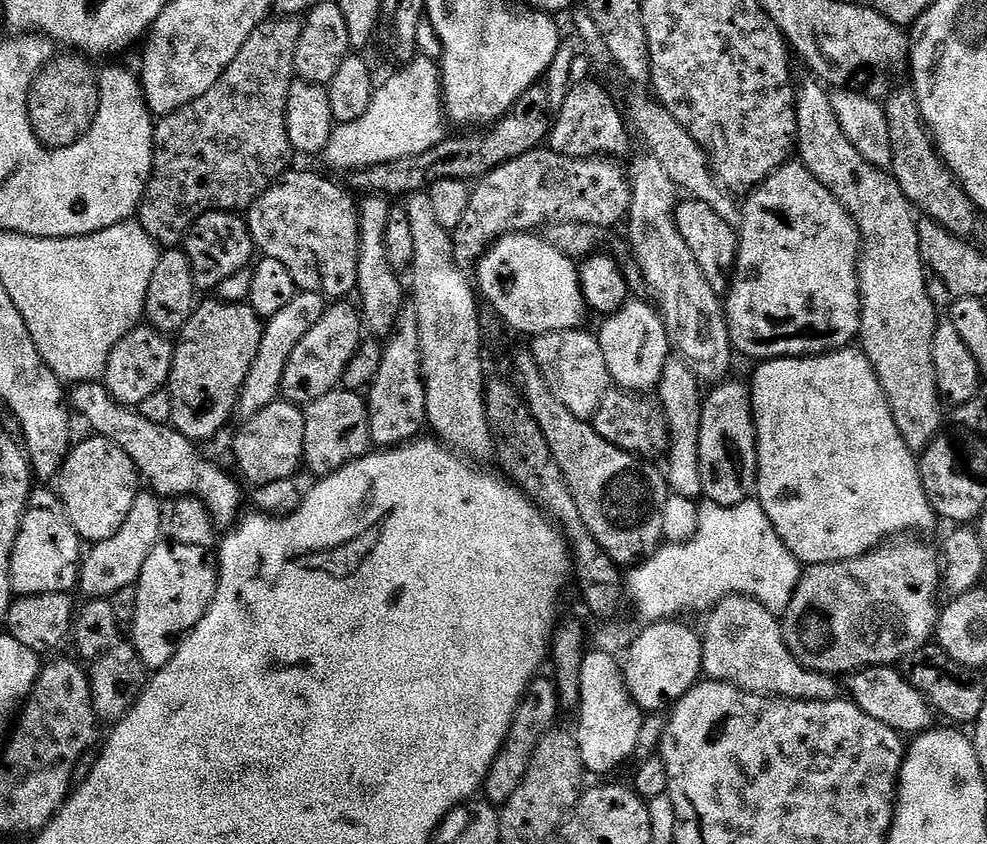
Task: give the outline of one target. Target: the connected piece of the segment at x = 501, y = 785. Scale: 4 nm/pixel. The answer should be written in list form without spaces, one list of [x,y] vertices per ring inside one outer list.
[[[537,678],[530,682],[518,710],[514,714],[514,722],[508,731],[506,742],[500,747],[499,754],[494,758],[492,769],[484,779],[482,796],[493,806],[502,806],[522,786],[522,778],[526,778],[526,770],[530,770],[530,758],[534,758],[534,750],[538,750],[538,742],[547,732],[553,731],[556,715],[561,715],[560,699],[555,679]]]

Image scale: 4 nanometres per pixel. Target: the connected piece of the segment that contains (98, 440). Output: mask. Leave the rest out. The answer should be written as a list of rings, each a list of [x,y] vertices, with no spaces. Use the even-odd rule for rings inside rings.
[[[98,435],[89,437],[80,444],[75,443],[67,453],[58,474],[58,481],[60,480],[58,495],[64,504],[68,520],[79,534],[81,541],[93,544],[105,541],[121,528],[134,504],[134,498],[140,491],[140,479],[133,459],[120,446]]]

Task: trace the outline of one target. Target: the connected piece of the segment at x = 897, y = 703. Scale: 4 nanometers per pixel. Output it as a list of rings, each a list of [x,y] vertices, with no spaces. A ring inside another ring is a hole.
[[[892,666],[861,668],[859,672],[851,673],[847,680],[847,699],[857,704],[867,716],[874,718],[874,722],[882,722],[882,726],[890,726],[890,730],[899,732],[901,737],[915,738],[933,727],[932,705],[921,692],[914,690],[914,686],[910,686],[903,671]]]

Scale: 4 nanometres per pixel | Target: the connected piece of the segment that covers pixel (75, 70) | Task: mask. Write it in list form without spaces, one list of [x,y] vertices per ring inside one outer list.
[[[64,54],[53,57],[36,76],[28,95],[28,113],[30,114],[31,128],[35,132],[41,145],[49,149],[64,149],[77,144],[84,139],[86,133],[91,130],[97,118],[100,105],[99,75],[90,66],[91,61],[80,54]]]

